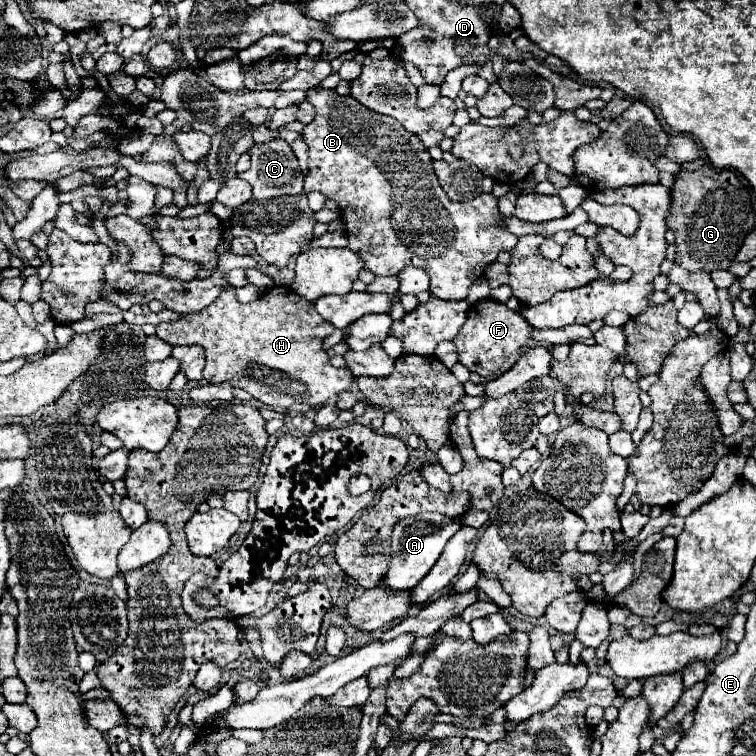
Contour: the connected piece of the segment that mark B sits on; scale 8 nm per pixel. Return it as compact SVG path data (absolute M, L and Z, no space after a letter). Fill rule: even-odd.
M314 87L308 91L308 101L316 107L316 117L310 125L306 125L306 129L302 131L302 137L304 141L308 143L310 147L310 159L308 159L308 165L310 165L310 173L308 177L304 179L304 191L310 193L310 191L320 191L322 195L326 195L328 199L334 199L338 203L338 209L342 213L342 221L346 223L346 233L348 233L348 247L352 251L356 251L360 255L360 259L364 261L364 269L372 271L374 275L396 275L400 269L408 267L408 265L416 265L416 267L422 267L428 275L430 275L430 291L440 297L440 299L466 299L468 297L468 289L470 285L484 275L484 269L486 265L494 263L498 253L500 251L512 251L518 243L518 237L512 235L510 231L506 231L504 227L500 227L498 219L496 219L496 213L498 213L498 199L492 193L481 193L474 199L466 201L466 203L456 203L456 201L450 201L450 197L444 193L444 189L440 187L434 171L432 171L432 159L426 151L426 147L420 143L420 139L412 133L408 133L400 123L396 123L396 119L392 117L384 117L380 113L374 113L374 111L368 111L364 105L360 105L356 99L352 99L350 95L346 97L340 97L336 91L332 89L322 89L322 87Z

